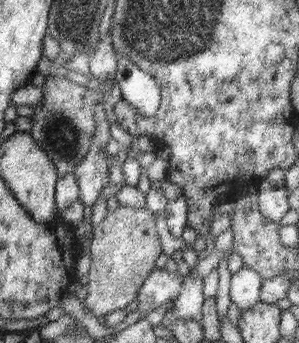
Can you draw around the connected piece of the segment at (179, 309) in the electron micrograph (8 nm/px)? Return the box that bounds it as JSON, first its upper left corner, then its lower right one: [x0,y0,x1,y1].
[173,274,203,323]

